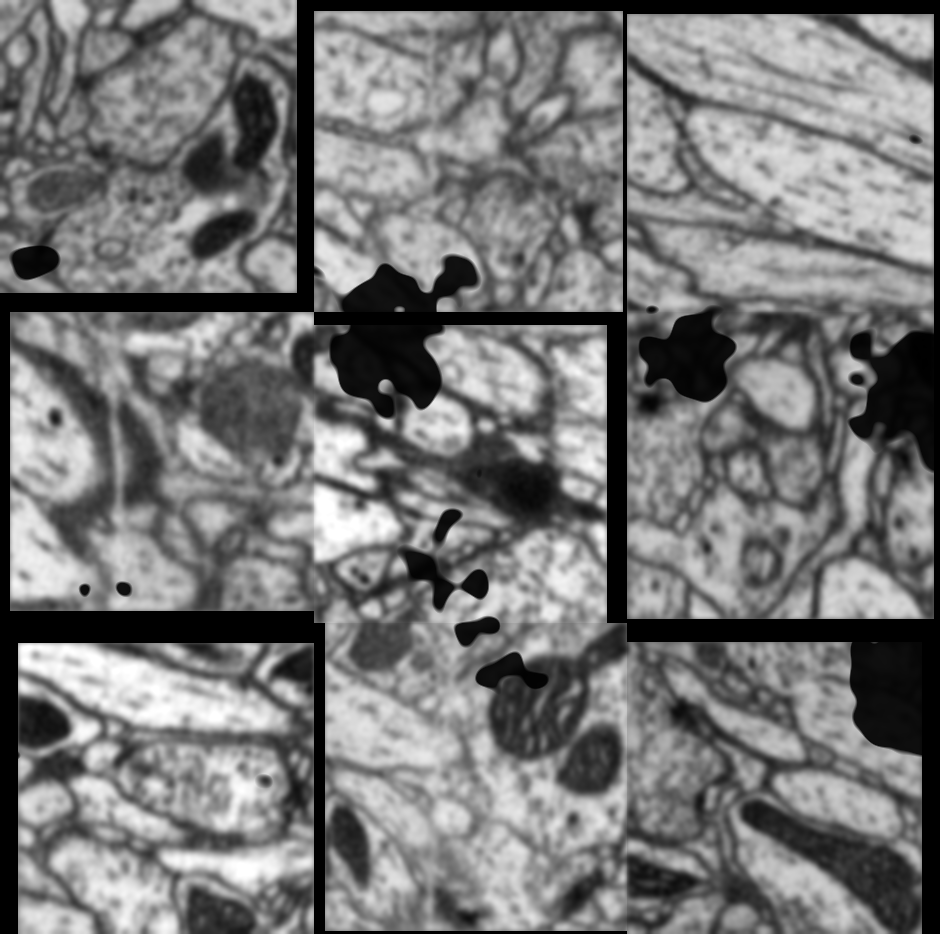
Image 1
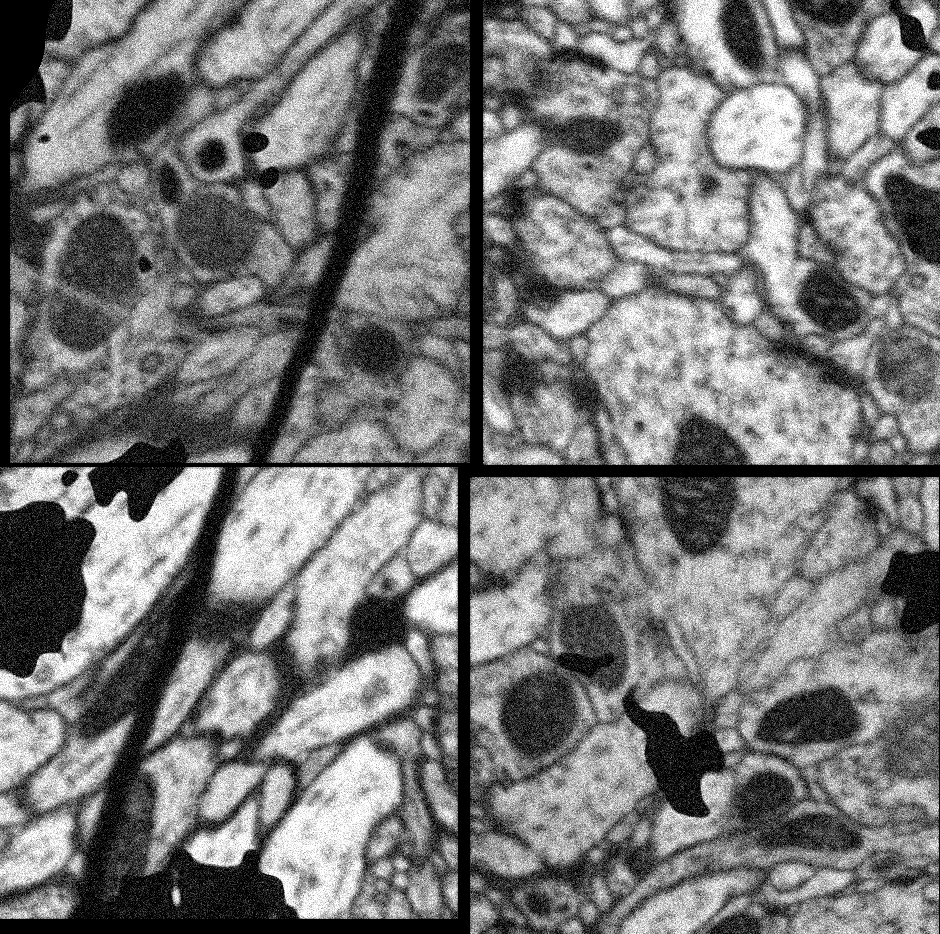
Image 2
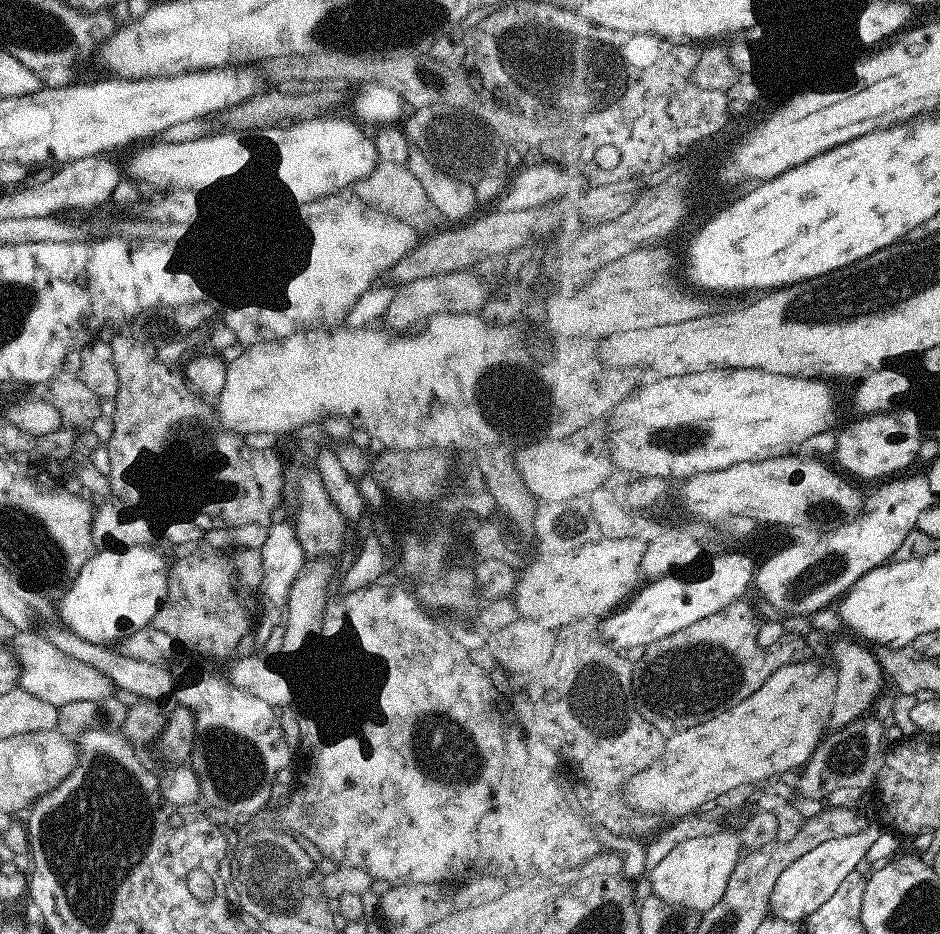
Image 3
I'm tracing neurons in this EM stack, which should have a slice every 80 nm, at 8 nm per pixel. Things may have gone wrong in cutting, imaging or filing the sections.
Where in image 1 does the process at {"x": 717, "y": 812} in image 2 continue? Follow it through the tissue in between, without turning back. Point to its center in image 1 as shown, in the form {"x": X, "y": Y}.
{"x": 818, "y": 793}

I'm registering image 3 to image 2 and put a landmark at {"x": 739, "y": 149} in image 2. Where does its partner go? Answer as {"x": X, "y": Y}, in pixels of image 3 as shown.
{"x": 132, "y": 599}

